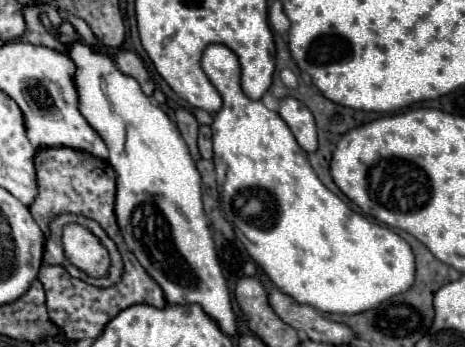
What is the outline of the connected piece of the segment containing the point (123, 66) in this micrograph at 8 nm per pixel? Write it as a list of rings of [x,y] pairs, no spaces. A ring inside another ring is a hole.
[[[119,51],[115,57],[115,63],[117,63],[121,73],[137,79],[137,83],[141,85],[145,95],[153,95],[153,89],[155,89],[153,81],[149,81],[149,73],[145,71],[141,59],[133,51]]]

